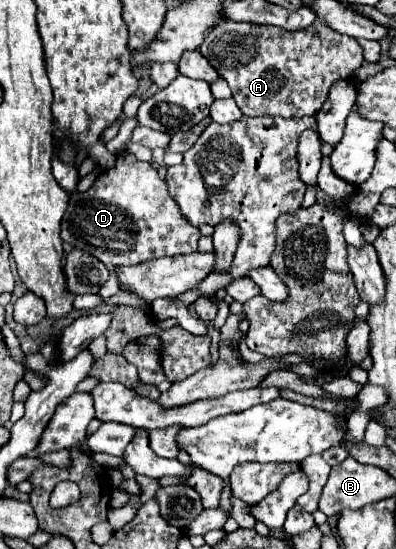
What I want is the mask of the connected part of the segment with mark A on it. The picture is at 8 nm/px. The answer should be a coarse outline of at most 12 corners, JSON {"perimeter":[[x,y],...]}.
{"perimeter":[[226,21],[198,51],[246,117],[304,117],[356,39]]}

